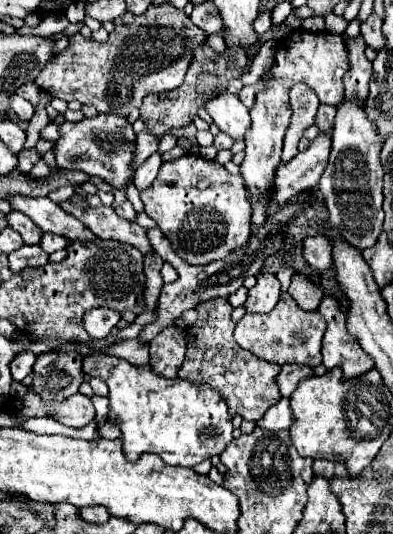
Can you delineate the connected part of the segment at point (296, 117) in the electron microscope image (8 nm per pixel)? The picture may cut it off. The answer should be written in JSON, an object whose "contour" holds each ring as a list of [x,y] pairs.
{"contour":[[[296,83],[290,89],[292,119],[290,119],[286,137],[284,137],[281,163],[288,163],[298,153],[298,141],[304,135],[304,131],[314,123],[318,105],[320,105],[320,101],[316,97],[316,91],[310,89],[306,83]]]}

